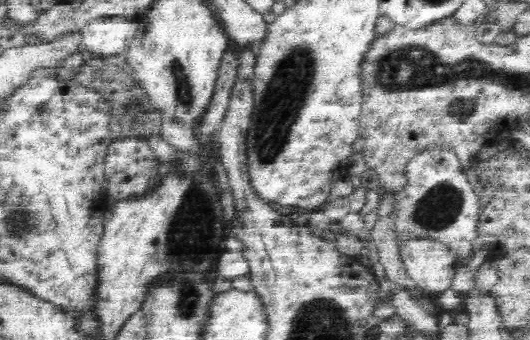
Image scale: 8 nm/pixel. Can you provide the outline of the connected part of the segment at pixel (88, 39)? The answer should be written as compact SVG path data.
M121 16L91 20L81 31L82 48L99 57L119 55L131 45L138 27L137 21L125 21Z

